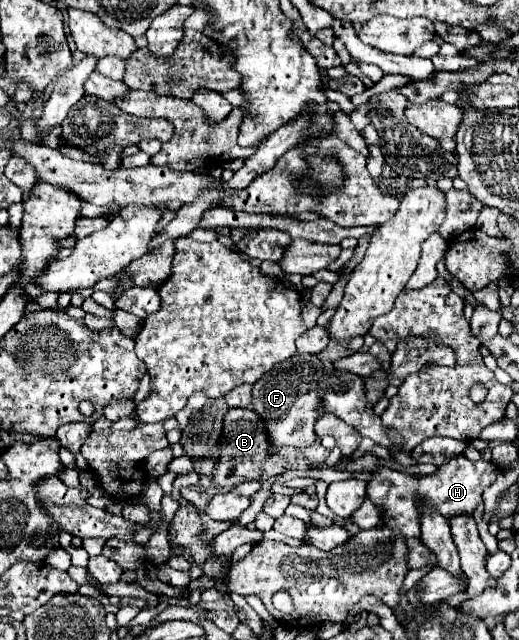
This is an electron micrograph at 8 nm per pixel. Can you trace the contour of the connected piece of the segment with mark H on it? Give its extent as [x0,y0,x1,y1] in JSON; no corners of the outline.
[341,455,499,569]

